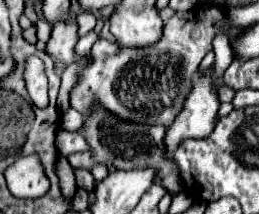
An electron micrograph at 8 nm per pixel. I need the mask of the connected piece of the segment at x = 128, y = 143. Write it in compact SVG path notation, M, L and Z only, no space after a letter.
M95 110L85 126L83 134L95 154L69 154L67 160L73 168L91 168L97 162L103 162L109 166L111 172L115 170L135 170L135 168L153 168L155 170L155 184L163 186L167 192L177 194L183 190L181 186L181 172L175 164L175 160L165 150L165 128L163 126L141 126L141 124L127 124L119 118L113 118L111 114L105 114L105 110Z

